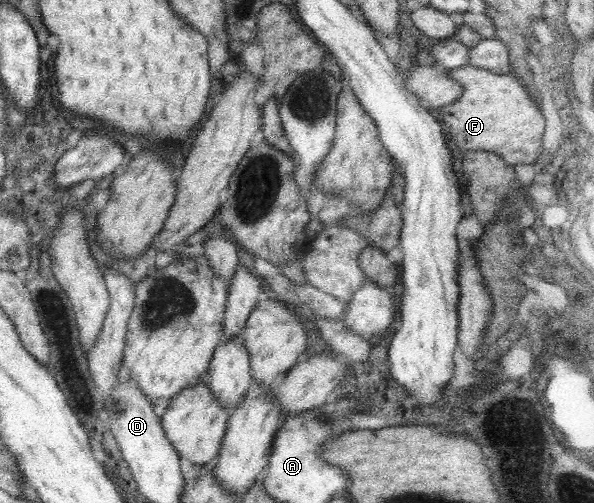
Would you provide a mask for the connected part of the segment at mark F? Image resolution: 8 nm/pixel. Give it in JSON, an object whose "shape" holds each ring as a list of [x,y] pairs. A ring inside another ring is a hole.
{"shape":[[[469,65],[447,70],[447,75],[461,86],[461,95],[439,108],[445,137],[459,150],[493,153],[508,166],[534,163],[543,137],[543,116],[523,82],[513,73],[499,75]]]}

